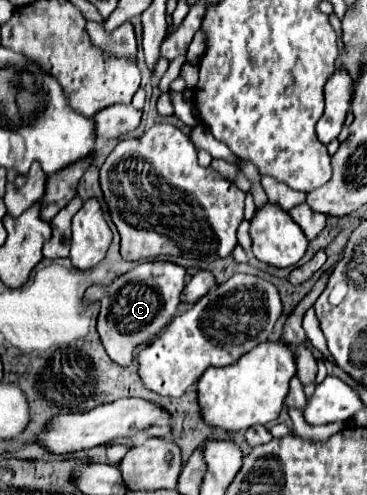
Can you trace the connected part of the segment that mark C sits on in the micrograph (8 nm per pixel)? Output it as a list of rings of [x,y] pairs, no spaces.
[[[167,261],[141,263],[129,269],[127,273],[123,273],[121,277],[117,277],[115,281],[111,281],[109,285],[105,285],[103,297],[99,299],[101,311],[97,317],[97,331],[111,361],[127,367],[133,361],[137,347],[153,339],[173,319],[179,307],[179,301],[195,303],[197,299],[207,295],[207,291],[213,285],[215,285],[215,279],[207,271],[195,273],[185,285],[185,269],[175,263],[167,263]]]

